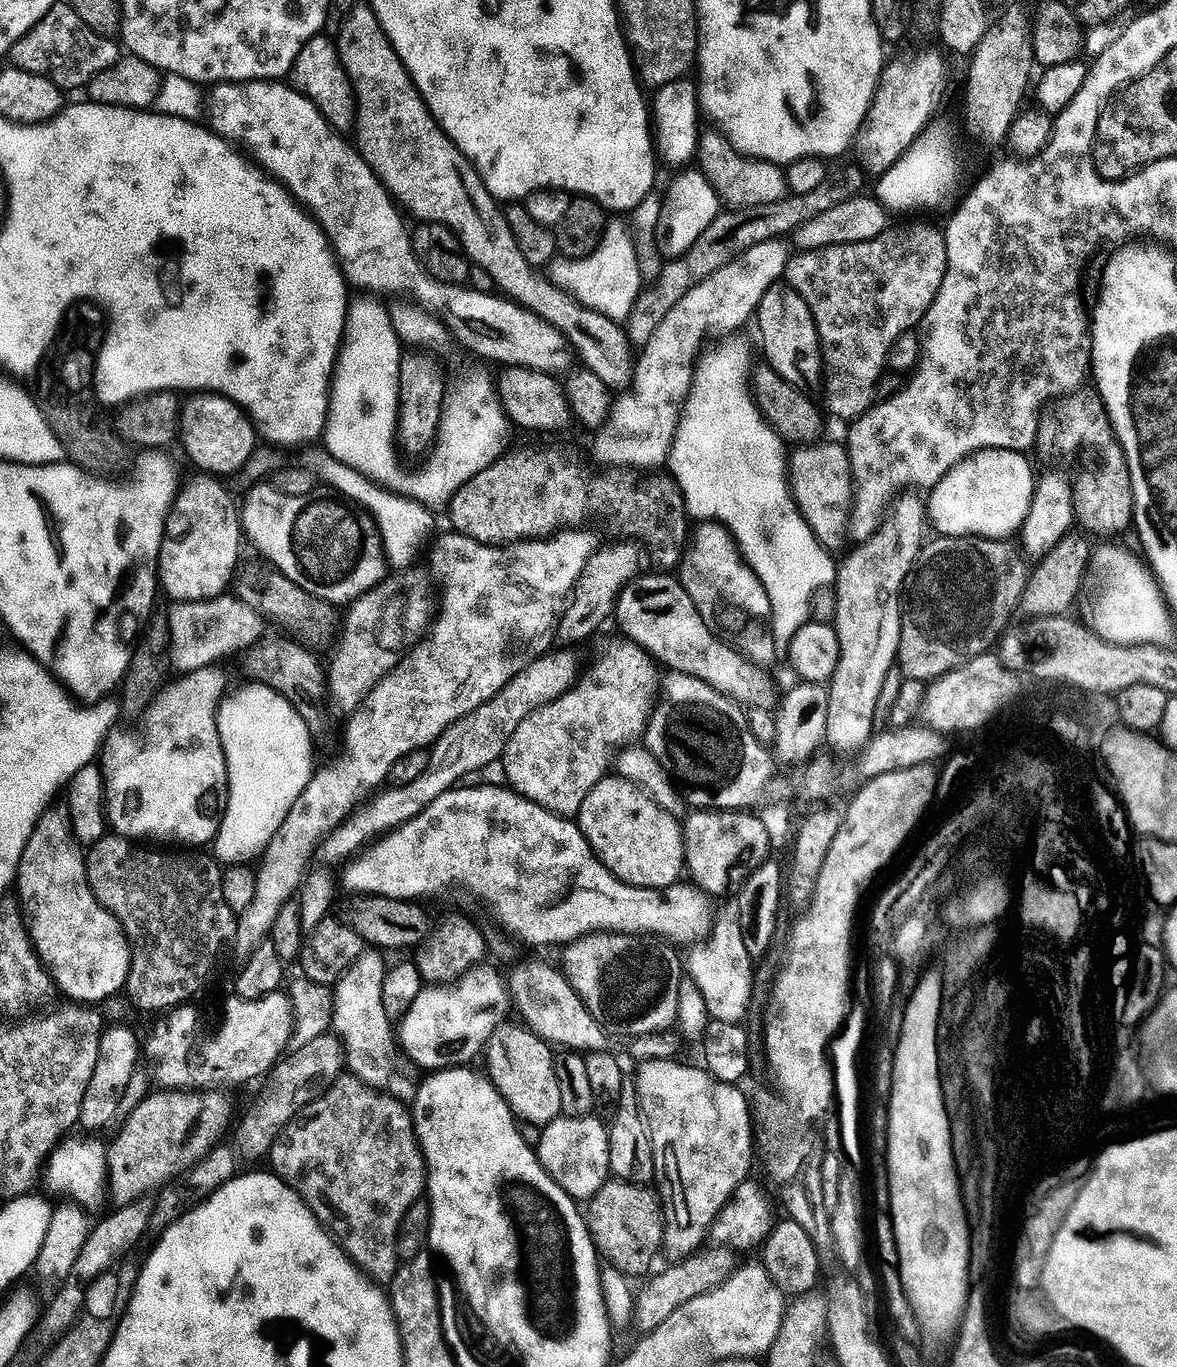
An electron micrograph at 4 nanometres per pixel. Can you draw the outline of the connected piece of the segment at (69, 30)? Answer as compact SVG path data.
M57 2L37 25L13 46L10 60L15 67L35 76L46 76L62 90L83 89L102 70L122 58L122 48L115 39L99 36L79 17L67 2Z

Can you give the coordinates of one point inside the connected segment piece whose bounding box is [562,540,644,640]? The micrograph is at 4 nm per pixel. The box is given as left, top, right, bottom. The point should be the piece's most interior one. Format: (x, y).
(595, 597)

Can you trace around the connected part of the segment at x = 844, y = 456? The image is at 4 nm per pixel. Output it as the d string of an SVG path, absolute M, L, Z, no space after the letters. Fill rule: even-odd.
M808 443L797 447L793 451L796 452L793 456L791 453L788 460L788 479L792 496L796 500L796 505L800 507L800 513L804 515L804 521L810 526L810 530L820 543L828 546L839 532L848 527L848 517L852 512L854 485L852 463L848 457L847 447L843 443L820 443Z

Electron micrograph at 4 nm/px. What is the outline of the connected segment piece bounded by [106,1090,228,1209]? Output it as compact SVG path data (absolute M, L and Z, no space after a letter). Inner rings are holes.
M156 1090L144 1097L138 1107L127 1114L125 1124L121 1126L116 1141L107 1149L108 1168L106 1188L112 1191L113 1205L117 1209L124 1208L128 1204L149 1195L153 1190L165 1185L167 1180L180 1164L184 1156L184 1147L188 1139L198 1144L211 1145L216 1135L224 1126L224 1120L228 1114L226 1110L227 1098L219 1096L216 1090Z

